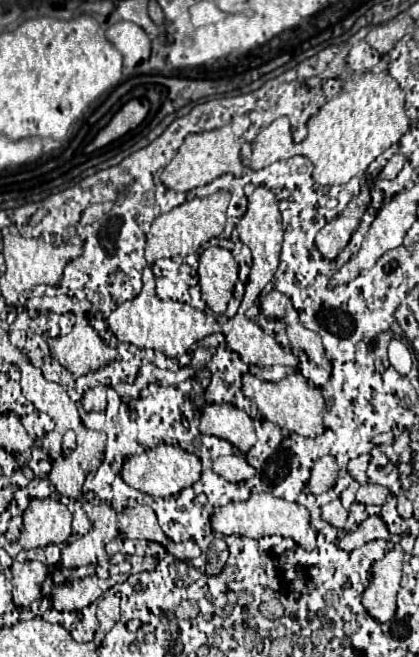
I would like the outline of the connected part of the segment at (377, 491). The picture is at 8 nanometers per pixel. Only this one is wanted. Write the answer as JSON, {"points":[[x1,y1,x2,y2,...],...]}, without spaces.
{"points":[[367,479,358,481,361,483,360,489,356,494,356,500,366,506,382,506,386,502,389,490,386,487,378,486,368,482]]}

